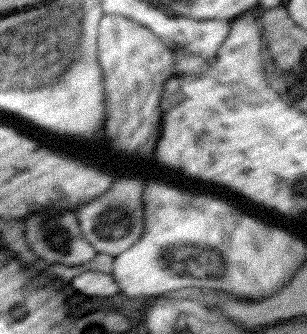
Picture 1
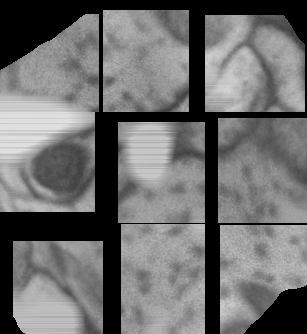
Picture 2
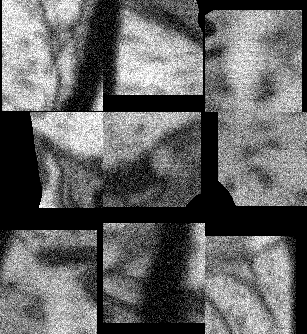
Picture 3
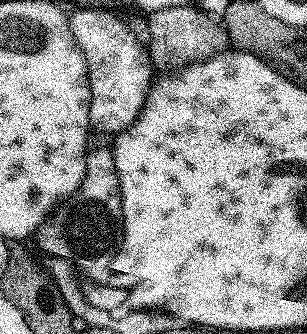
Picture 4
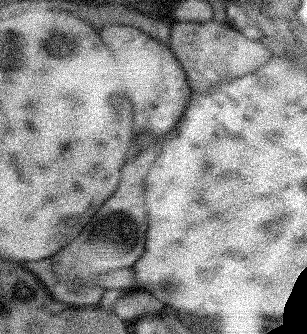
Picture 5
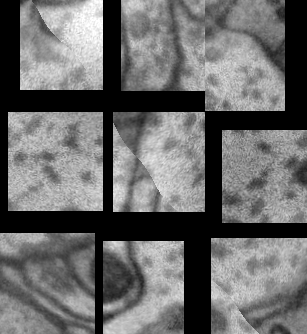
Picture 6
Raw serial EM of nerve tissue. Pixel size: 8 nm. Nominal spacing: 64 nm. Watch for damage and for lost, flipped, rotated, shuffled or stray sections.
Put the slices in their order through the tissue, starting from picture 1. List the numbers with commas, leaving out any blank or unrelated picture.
1, 6, 2, 4, 3, 5

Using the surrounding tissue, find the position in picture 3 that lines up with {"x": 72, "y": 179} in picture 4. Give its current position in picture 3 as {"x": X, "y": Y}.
{"x": 50, "y": 91}

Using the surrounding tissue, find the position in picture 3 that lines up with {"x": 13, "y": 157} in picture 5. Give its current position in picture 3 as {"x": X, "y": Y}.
{"x": 261, "y": 170}

